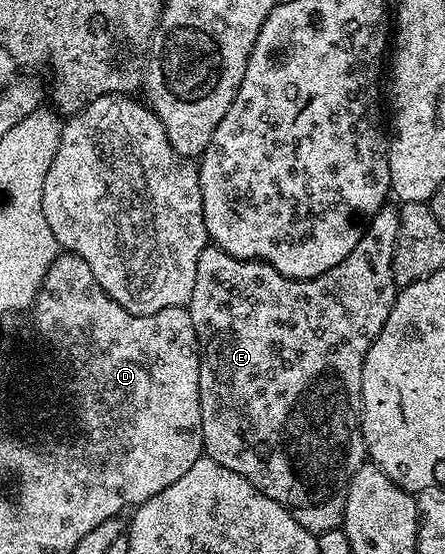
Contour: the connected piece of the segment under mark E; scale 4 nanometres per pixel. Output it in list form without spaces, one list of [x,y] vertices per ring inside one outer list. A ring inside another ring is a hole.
[[[387,203],[382,210],[371,219],[362,233],[360,243],[348,251],[348,255],[336,267],[324,271],[324,275],[316,275],[312,279],[292,279],[280,275],[267,261],[241,261],[228,255],[217,245],[210,243],[204,251],[200,251],[200,260],[196,263],[196,283],[192,287],[192,299],[189,303],[192,327],[196,327],[198,340],[198,358],[200,359],[200,423],[202,424],[202,448],[205,456],[212,458],[220,467],[228,467],[228,471],[236,471],[248,483],[252,483],[268,499],[276,499],[300,523],[300,527],[309,533],[319,534],[329,529],[337,529],[342,524],[346,492],[350,486],[352,475],[367,460],[366,444],[362,438],[362,372],[364,371],[364,355],[368,347],[380,335],[380,327],[388,319],[394,306],[394,298],[398,295],[399,286],[394,284],[392,263],[400,231],[398,209]]]

